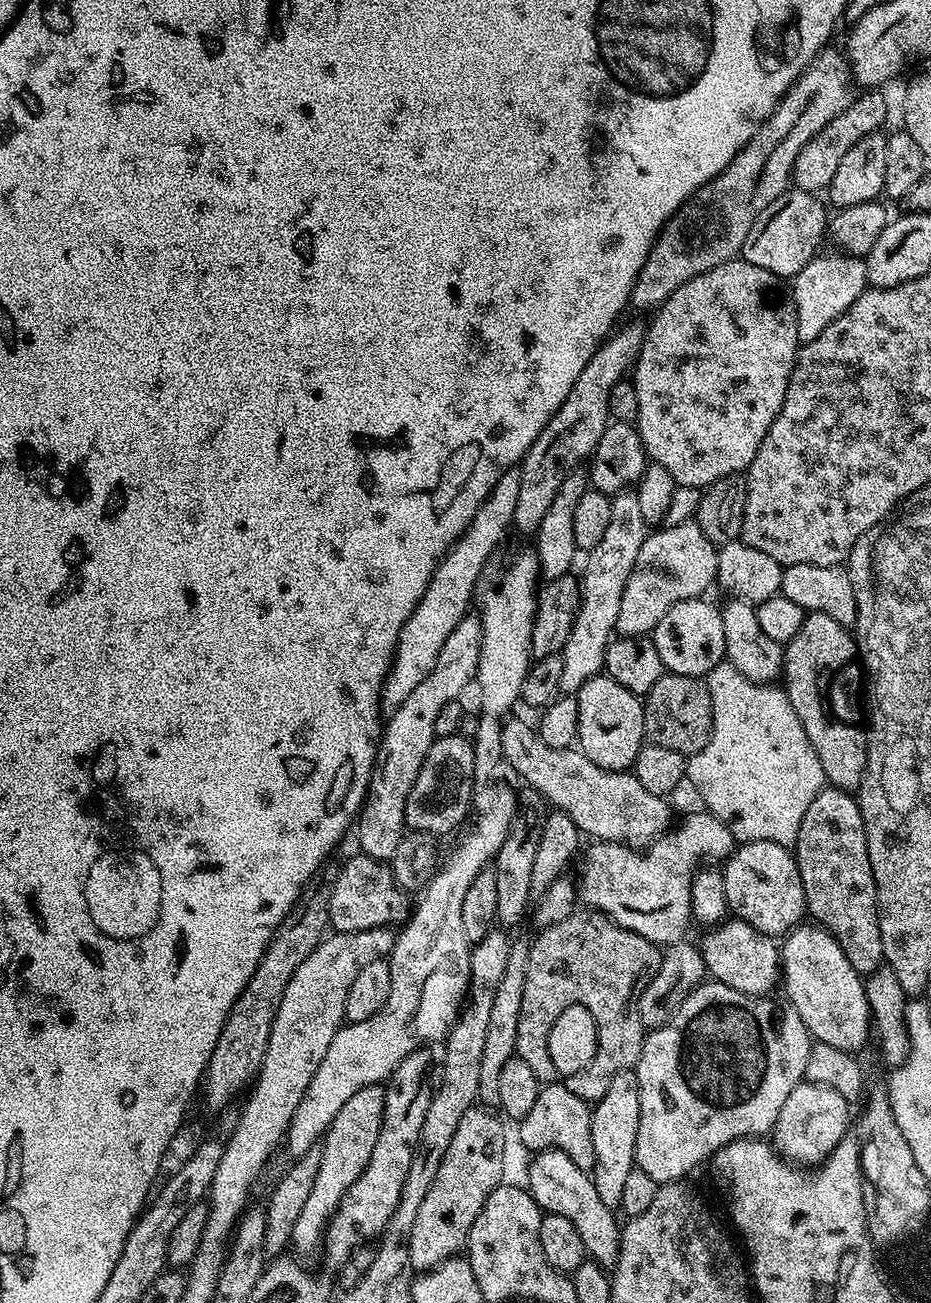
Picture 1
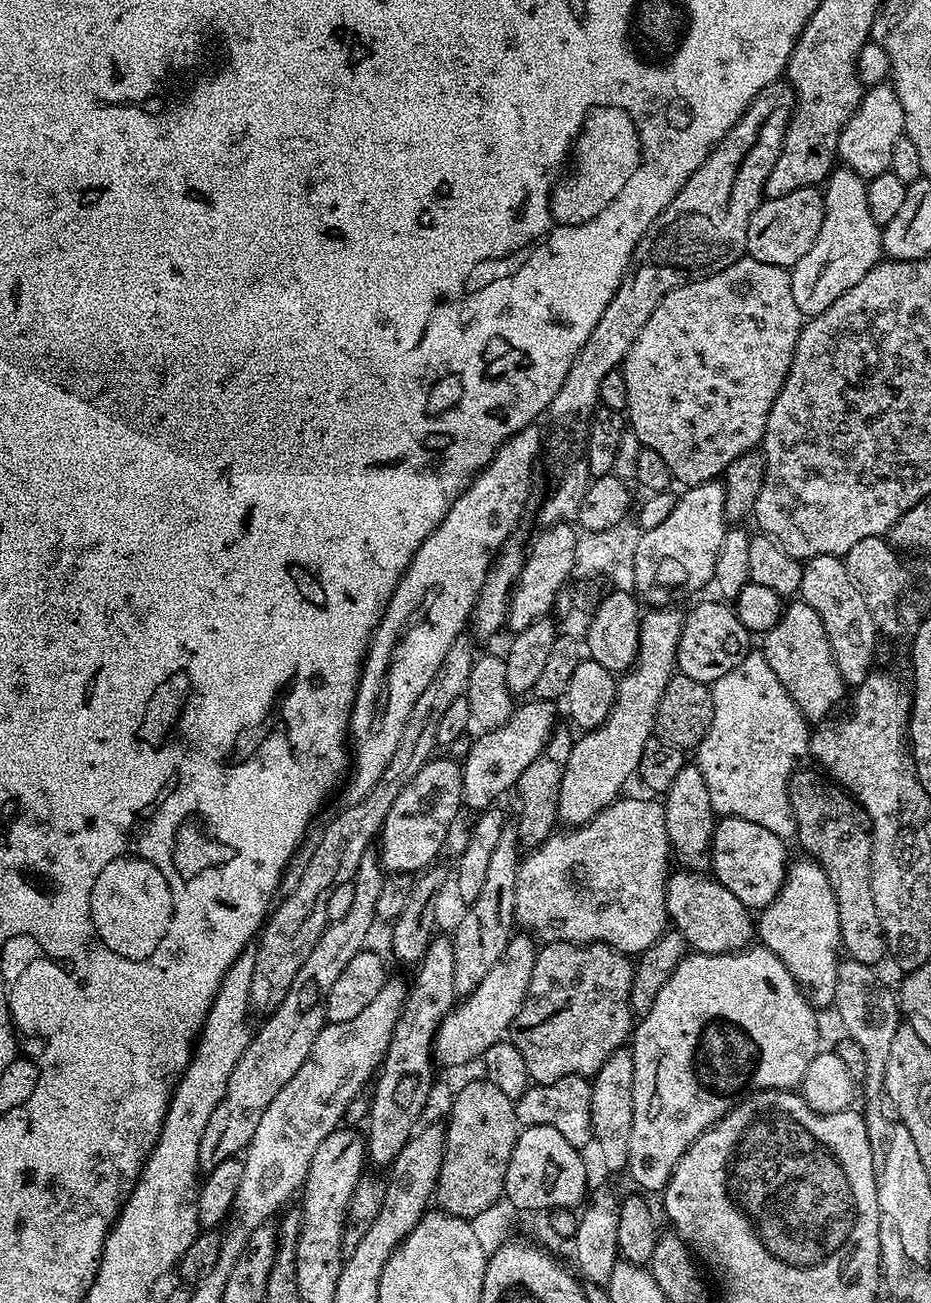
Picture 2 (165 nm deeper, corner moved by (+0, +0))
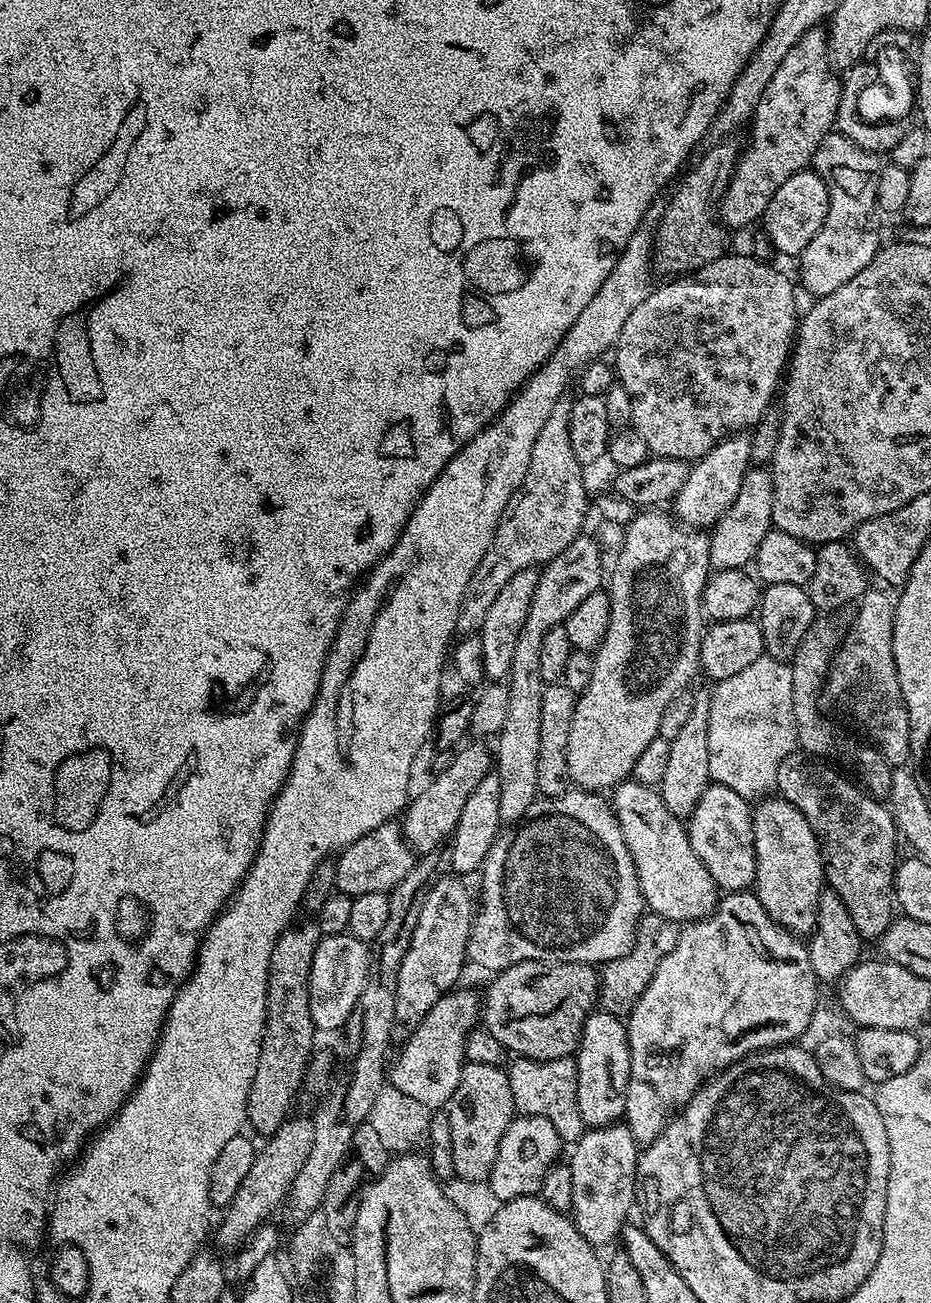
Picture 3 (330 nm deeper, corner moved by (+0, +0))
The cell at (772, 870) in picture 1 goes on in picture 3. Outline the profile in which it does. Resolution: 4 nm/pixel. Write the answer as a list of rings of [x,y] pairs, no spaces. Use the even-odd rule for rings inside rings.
[[[712,782],[707,790],[698,798],[698,806],[694,806],[691,816],[687,817],[686,827],[690,846],[698,858],[702,858],[702,866],[710,870],[710,878],[714,878],[717,889],[725,893],[743,892],[751,889],[756,882],[756,851],[754,850],[754,830],[752,829],[752,812],[749,801],[744,800],[734,790]]]

